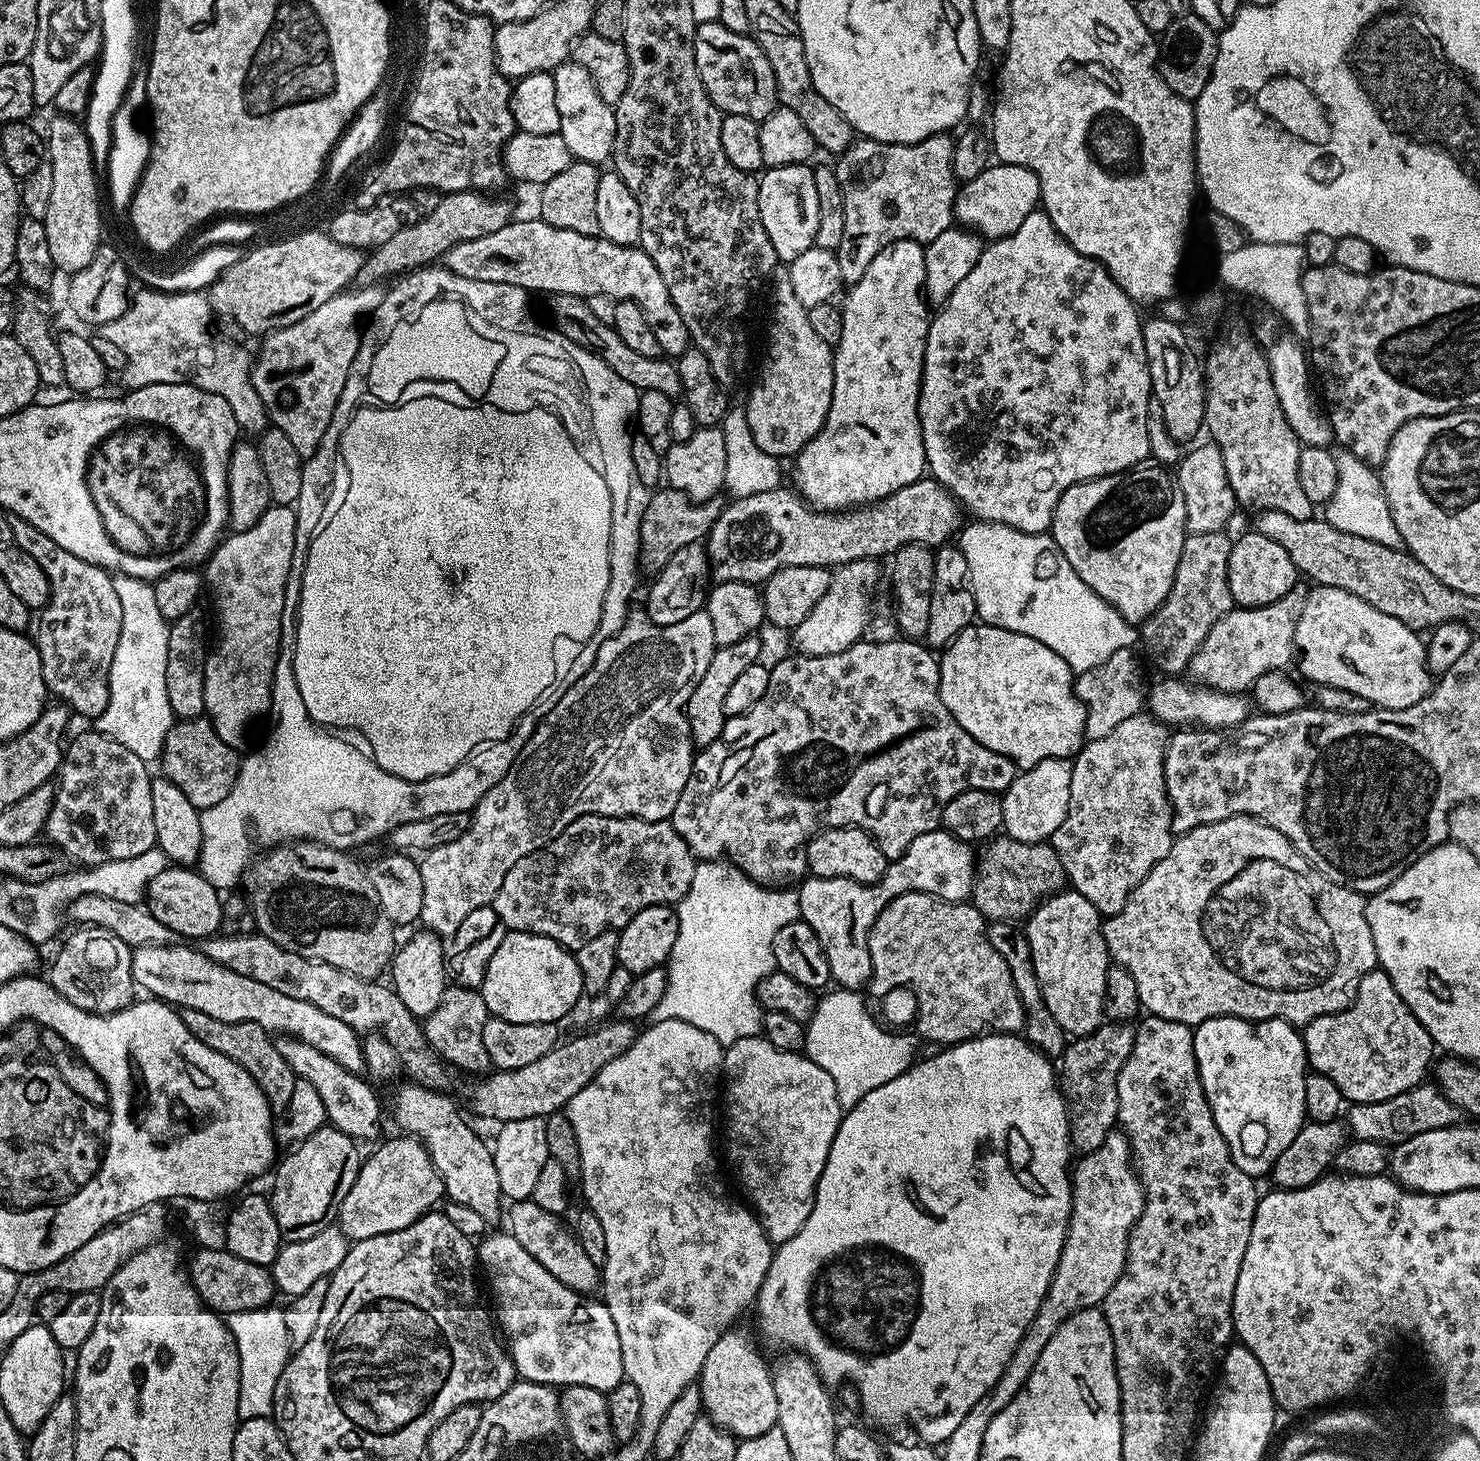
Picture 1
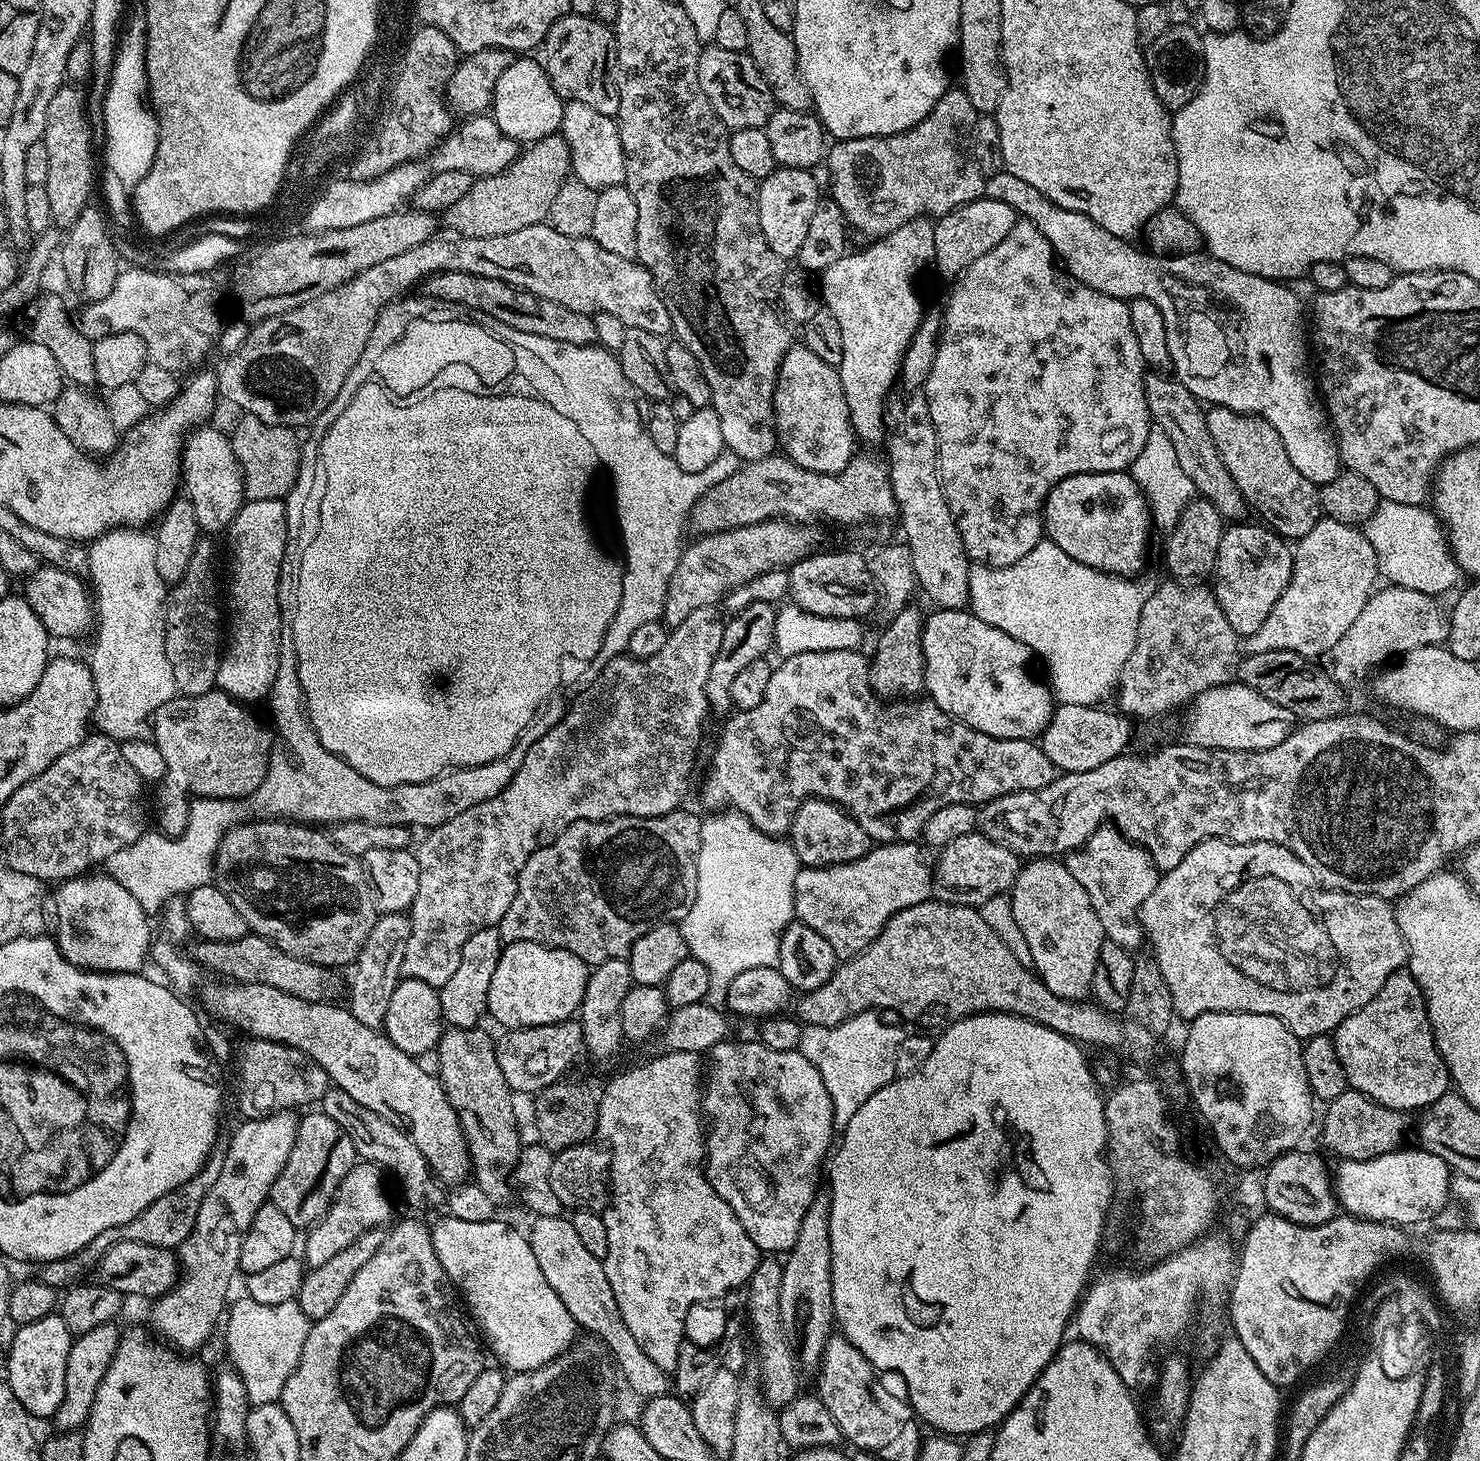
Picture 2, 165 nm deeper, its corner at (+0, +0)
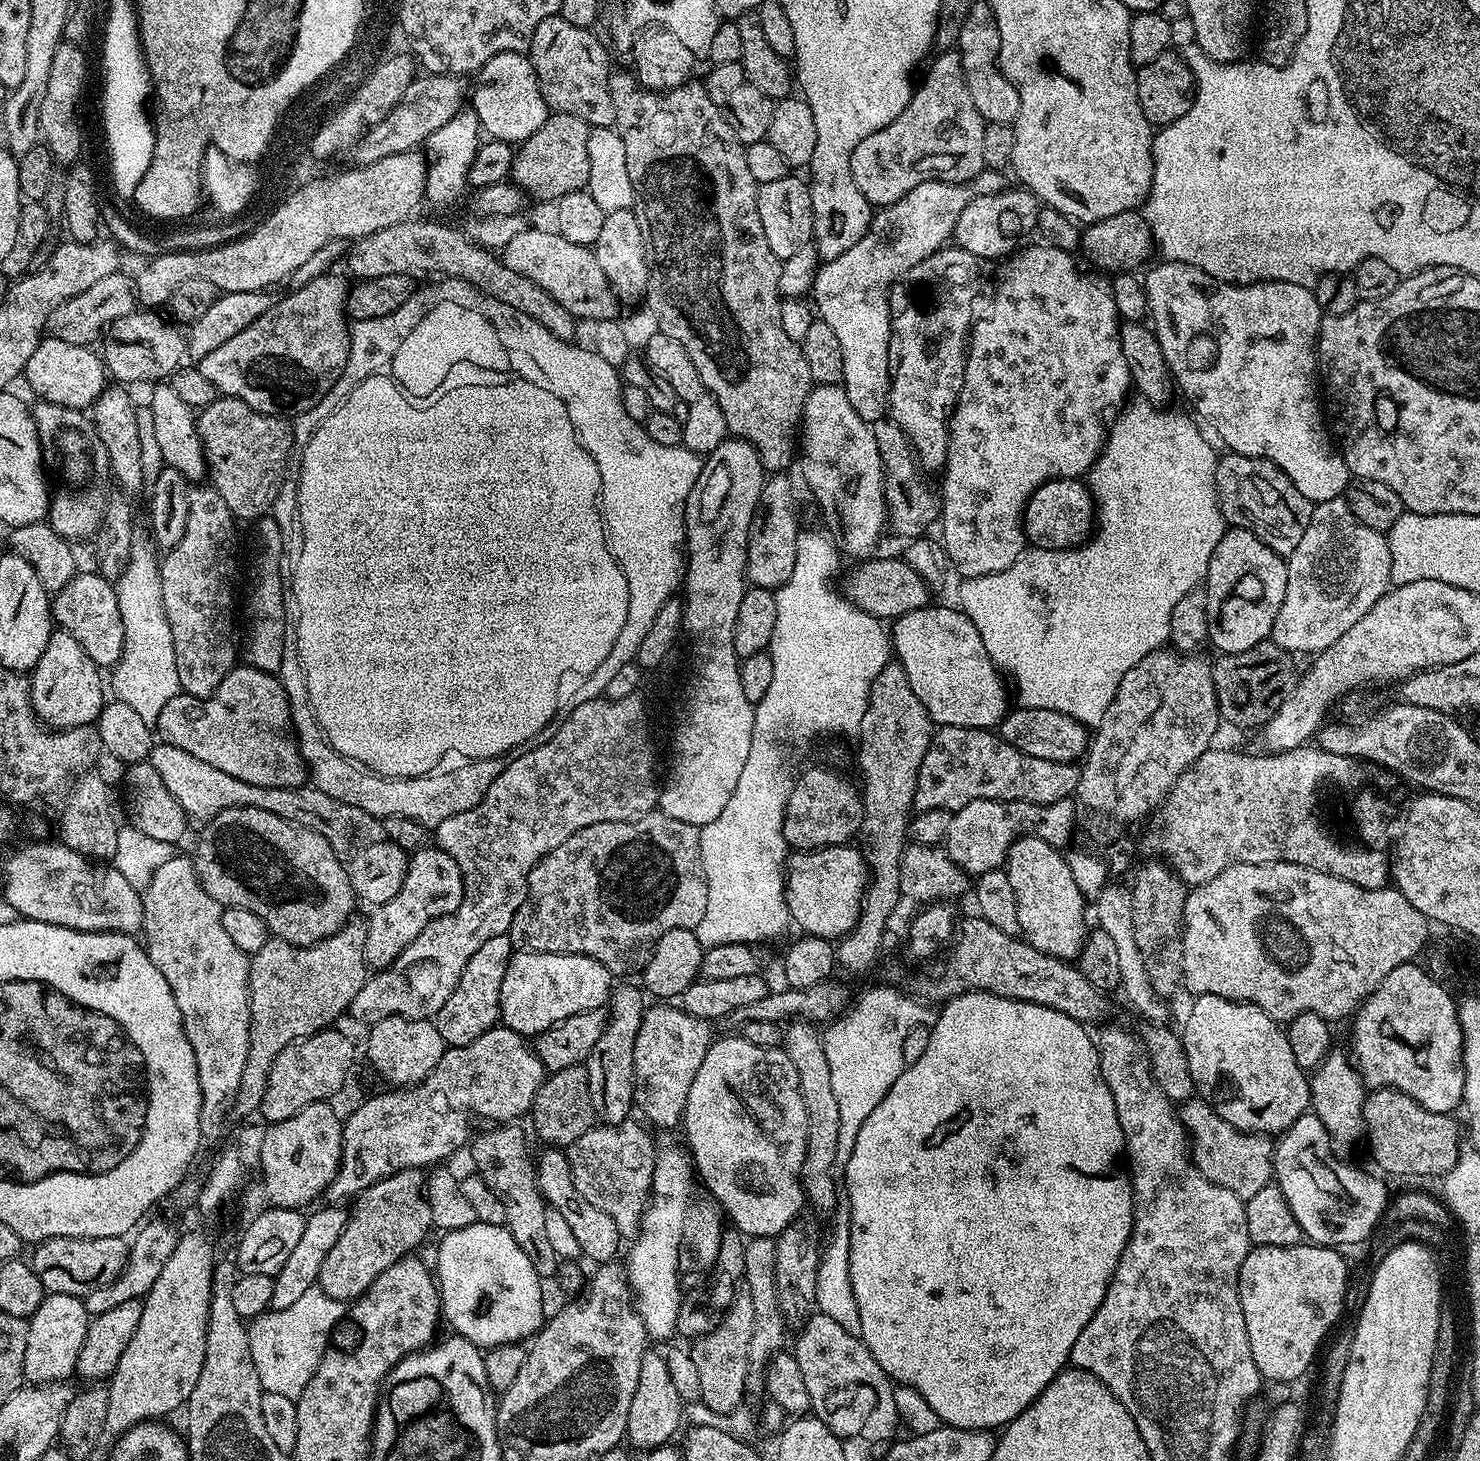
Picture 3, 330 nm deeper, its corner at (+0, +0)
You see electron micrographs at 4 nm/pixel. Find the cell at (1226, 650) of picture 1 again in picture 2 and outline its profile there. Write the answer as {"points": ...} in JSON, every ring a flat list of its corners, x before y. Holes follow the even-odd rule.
{"points":[[1327,518,1317,520,1314,530,1310,530,1310,534,1306,534,1301,540,1295,541,1290,582,1286,586,1282,598,1278,598,1278,602,1274,602,1274,610,1270,610,1270,618,1266,618,1266,622,1262,622,1262,626,1258,626,1258,630,1254,634,1246,637,1247,651,1273,652,1274,650,1286,650,1287,652,1297,652,1309,658,1320,658,1318,656,1322,655,1323,652,1324,655,1331,653,1332,647,1338,642,1338,638,1342,638,1342,634,1346,634,1346,630,1350,630,1354,618,1358,618,1358,614,1362,614,1362,606,1366,606,1366,602,1372,597,1372,593,1377,587,1376,580,1378,581,1378,569,1374,546,1370,546,1370,542,1364,537,1363,531,1359,527,1343,524,1337,520,1329,520]]}

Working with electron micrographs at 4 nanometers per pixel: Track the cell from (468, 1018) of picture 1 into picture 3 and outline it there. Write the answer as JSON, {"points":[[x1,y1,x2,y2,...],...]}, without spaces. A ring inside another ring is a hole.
{"points":[[509,1122,489,1127,489,1132,482,1133,480,1137,477,1135,470,1144,472,1160,476,1163,475,1171,486,1182,486,1186,490,1186,490,1190,502,1198,502,1206,506,1206,504,1224,514,1242,522,1246,522,1254,530,1258,541,1278,552,1278,558,1272,558,1257,546,1235,546,1201,536,1185,536,1164,533,1156,531,1158,528,1154,528,1144,524,1141,524,1132,520,1126,519,1123]]}

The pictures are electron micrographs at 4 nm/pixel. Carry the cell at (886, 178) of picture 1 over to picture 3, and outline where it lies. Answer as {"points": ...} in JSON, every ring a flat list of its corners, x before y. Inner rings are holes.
{"points":[[944,50,939,55,932,65,927,65,928,73,913,91,906,110,890,126,878,130,878,134,870,134,870,138,862,138,854,146,850,180,873,206,898,202,914,186,927,180,966,184,985,171,982,134,986,122,974,107,970,90,966,90,960,53]]}

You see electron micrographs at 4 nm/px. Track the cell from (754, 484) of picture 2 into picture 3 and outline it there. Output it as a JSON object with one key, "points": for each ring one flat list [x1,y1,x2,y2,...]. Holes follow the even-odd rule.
{"points":[[881,418,871,425,876,435,878,454,882,458,884,467,884,497,888,507,887,527,892,528,903,538,920,538,932,523,939,521,942,516,942,500,927,484,925,473,916,462,916,454,906,434,895,424,891,418]]}

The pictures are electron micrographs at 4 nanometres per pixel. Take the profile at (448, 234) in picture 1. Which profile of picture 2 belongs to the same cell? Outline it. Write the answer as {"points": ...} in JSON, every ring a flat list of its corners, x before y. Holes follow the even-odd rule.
{"points":[[557,134,527,145,502,174,473,179,470,190,442,214,442,220,453,228,457,237,494,238,498,234,514,234,547,221,550,206,558,190,570,179,572,155,563,136]]}

